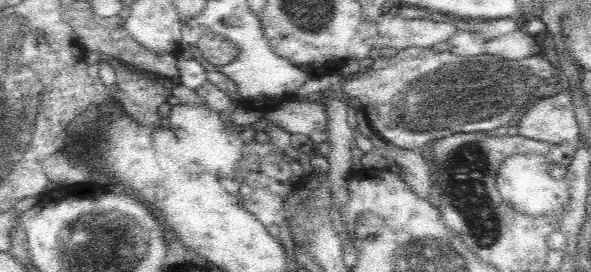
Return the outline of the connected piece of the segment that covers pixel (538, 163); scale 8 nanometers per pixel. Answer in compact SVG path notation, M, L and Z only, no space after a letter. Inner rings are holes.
M513 154L505 158L498 169L496 188L506 204L532 217L547 216L562 210L570 201L570 184L565 170L550 165L544 154Z

